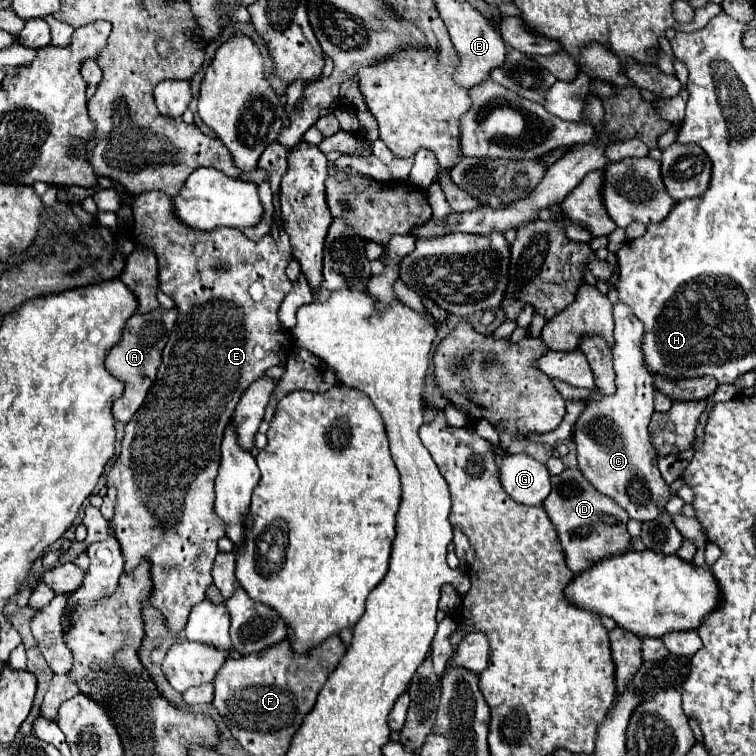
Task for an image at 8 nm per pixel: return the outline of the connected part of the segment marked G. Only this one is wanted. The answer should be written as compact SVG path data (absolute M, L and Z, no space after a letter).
M506 455L500 465L500 483L506 495L522 505L542 505L550 493L548 469L528 455Z

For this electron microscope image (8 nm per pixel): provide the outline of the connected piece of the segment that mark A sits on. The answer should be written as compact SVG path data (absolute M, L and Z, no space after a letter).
M158 307L156 311L146 313L146 315L136 313L134 317L128 319L128 323L122 331L122 339L108 351L108 355L104 359L108 373L114 375L116 379L122 379L122 383L124 383L124 393L118 401L114 401L114 407L112 407L112 415L116 421L128 423L132 419L132 415L144 403L148 389L156 379L156 371L158 371L160 359L162 359L162 349L166 345L166 339L170 335L174 323L176 323L176 315L178 315L176 309L168 311L162 307Z

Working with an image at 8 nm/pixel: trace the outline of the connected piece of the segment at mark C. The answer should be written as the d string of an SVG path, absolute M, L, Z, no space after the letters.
M616 303L614 305L614 371L616 371L616 393L610 397L604 397L598 403L588 403L586 411L580 415L580 419L574 425L574 443L578 449L578 469L582 475L604 495L612 497L628 515L630 519L636 519L640 523L658 519L660 513L666 511L666 503L672 497L670 487L662 479L658 465L656 465L656 449L650 443L648 437L648 423L650 415L654 411L652 399L654 399L654 383L652 373L646 369L646 361L642 355L642 335L644 327L642 321L636 319L636 315L630 311L628 305Z

